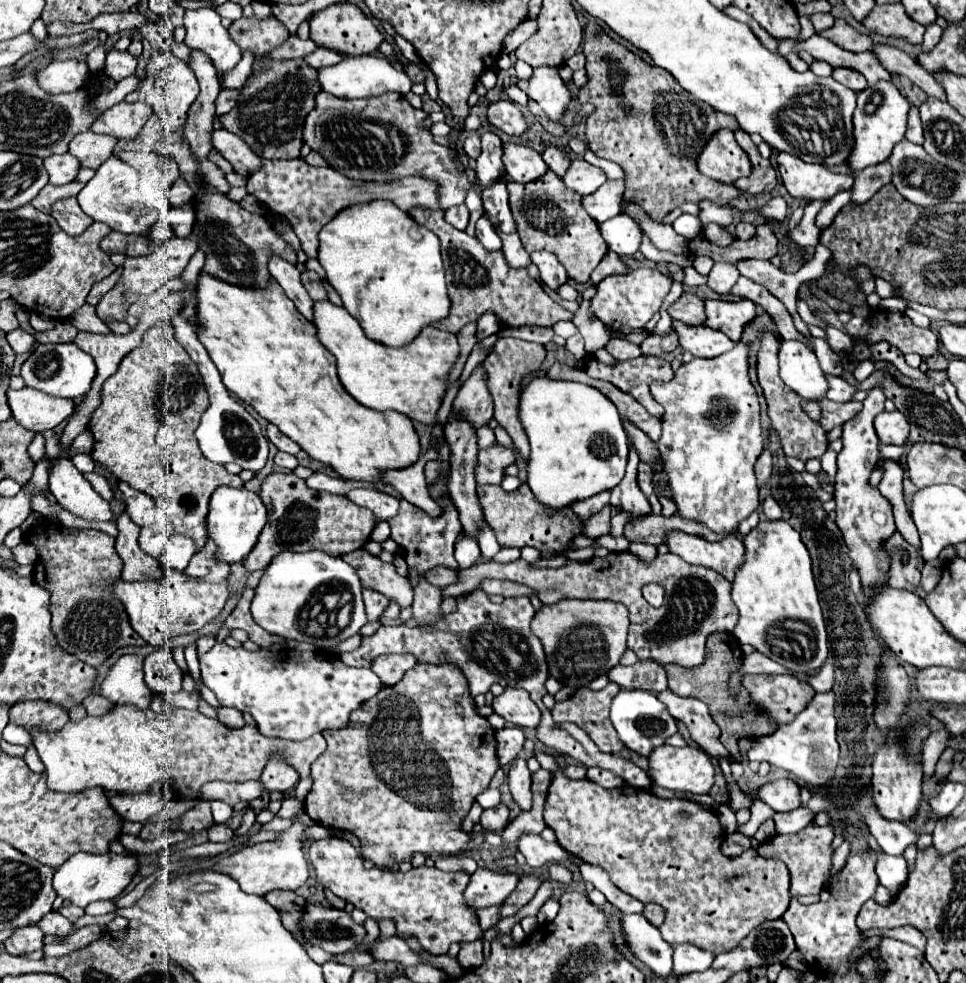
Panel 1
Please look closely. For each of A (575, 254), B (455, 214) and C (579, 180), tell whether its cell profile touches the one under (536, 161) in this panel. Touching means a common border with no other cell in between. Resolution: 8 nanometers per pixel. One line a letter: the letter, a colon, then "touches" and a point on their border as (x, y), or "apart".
A: touches (529, 181)
B: apart
C: apart

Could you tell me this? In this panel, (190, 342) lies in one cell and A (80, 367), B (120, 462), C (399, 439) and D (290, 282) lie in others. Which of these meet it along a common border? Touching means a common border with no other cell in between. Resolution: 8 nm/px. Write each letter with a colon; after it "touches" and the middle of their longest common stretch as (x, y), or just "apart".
A: apart
B: touches (206, 391)
C: touches (214, 363)
D: apart

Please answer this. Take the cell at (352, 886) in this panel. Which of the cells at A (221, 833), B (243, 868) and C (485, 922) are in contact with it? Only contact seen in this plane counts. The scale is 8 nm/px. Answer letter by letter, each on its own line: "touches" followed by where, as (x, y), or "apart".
A: apart
B: touches (308, 861)
C: touches (478, 922)

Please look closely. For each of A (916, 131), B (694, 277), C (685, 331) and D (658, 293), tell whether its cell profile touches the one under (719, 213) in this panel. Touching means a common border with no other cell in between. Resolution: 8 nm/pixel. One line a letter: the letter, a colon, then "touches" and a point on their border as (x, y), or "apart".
A: apart
B: apart
C: apart
D: apart

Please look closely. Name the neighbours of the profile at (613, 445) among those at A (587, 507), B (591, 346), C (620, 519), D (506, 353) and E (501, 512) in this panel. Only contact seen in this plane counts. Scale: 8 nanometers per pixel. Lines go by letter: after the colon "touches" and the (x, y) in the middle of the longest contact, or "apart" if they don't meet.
A: touches (589, 497)
B: apart
C: apart
D: touches (522, 424)
E: touches (541, 501)

